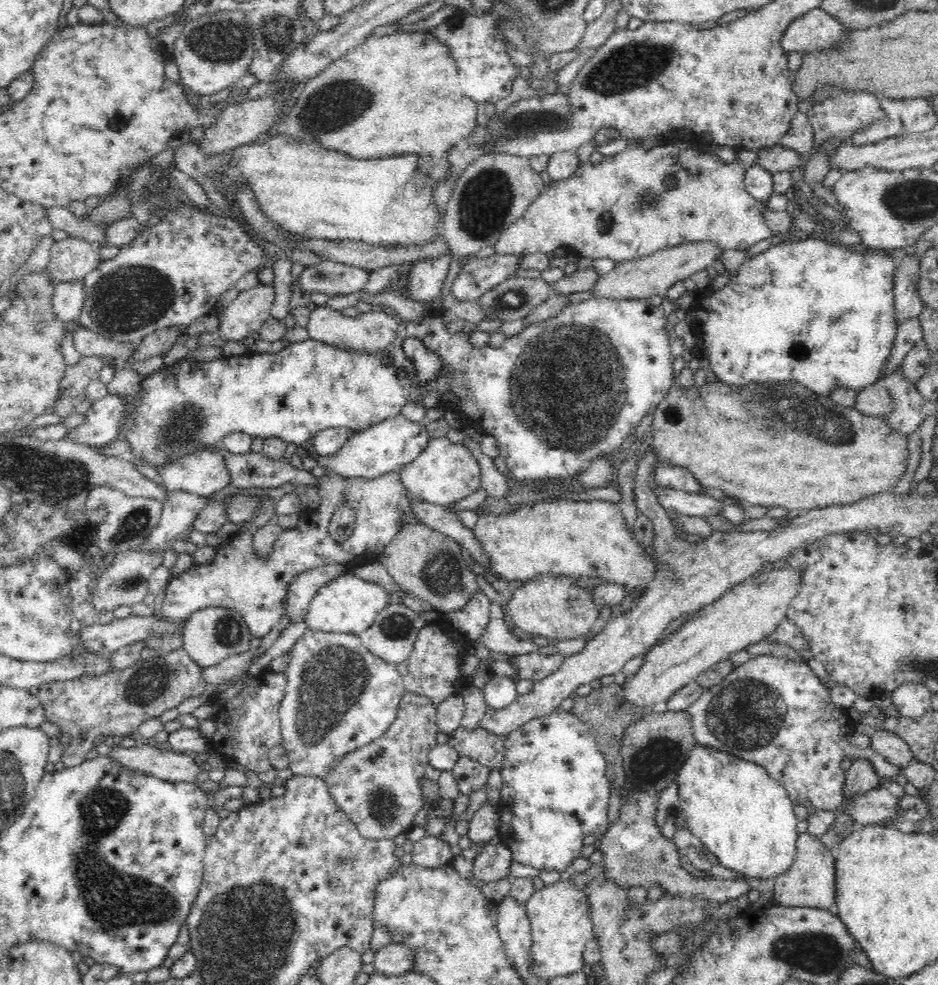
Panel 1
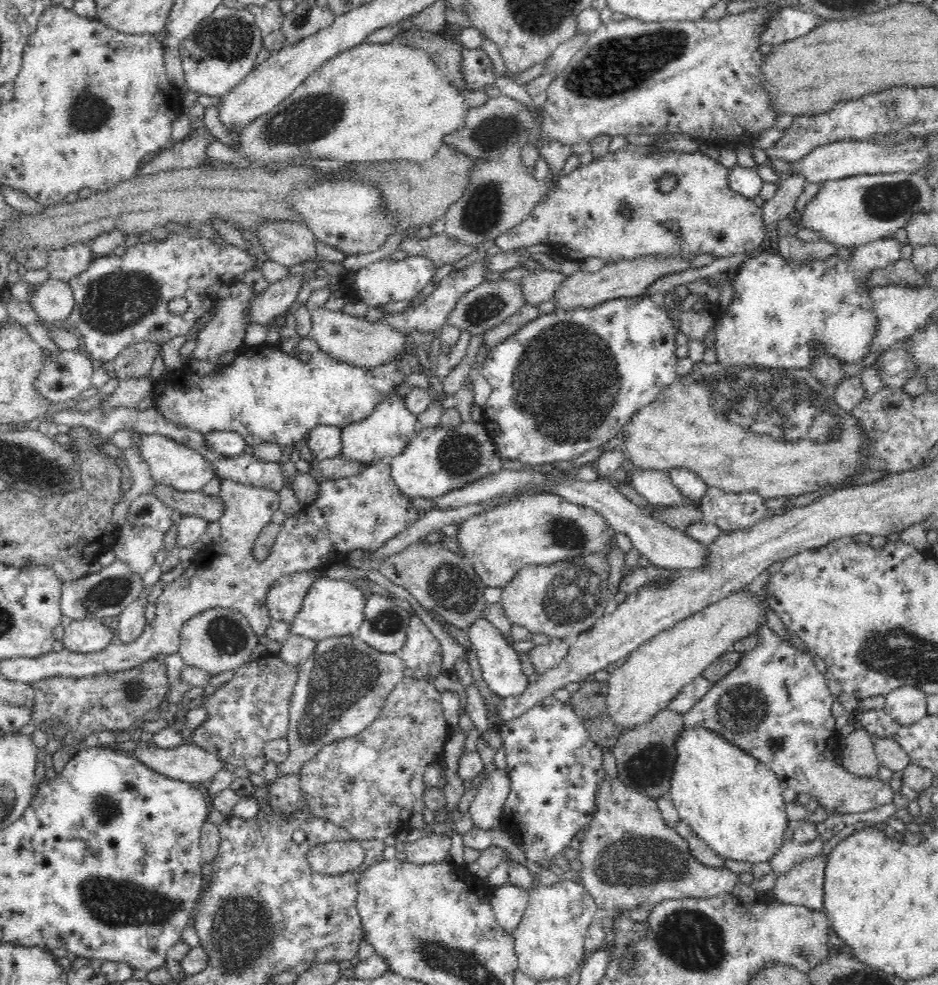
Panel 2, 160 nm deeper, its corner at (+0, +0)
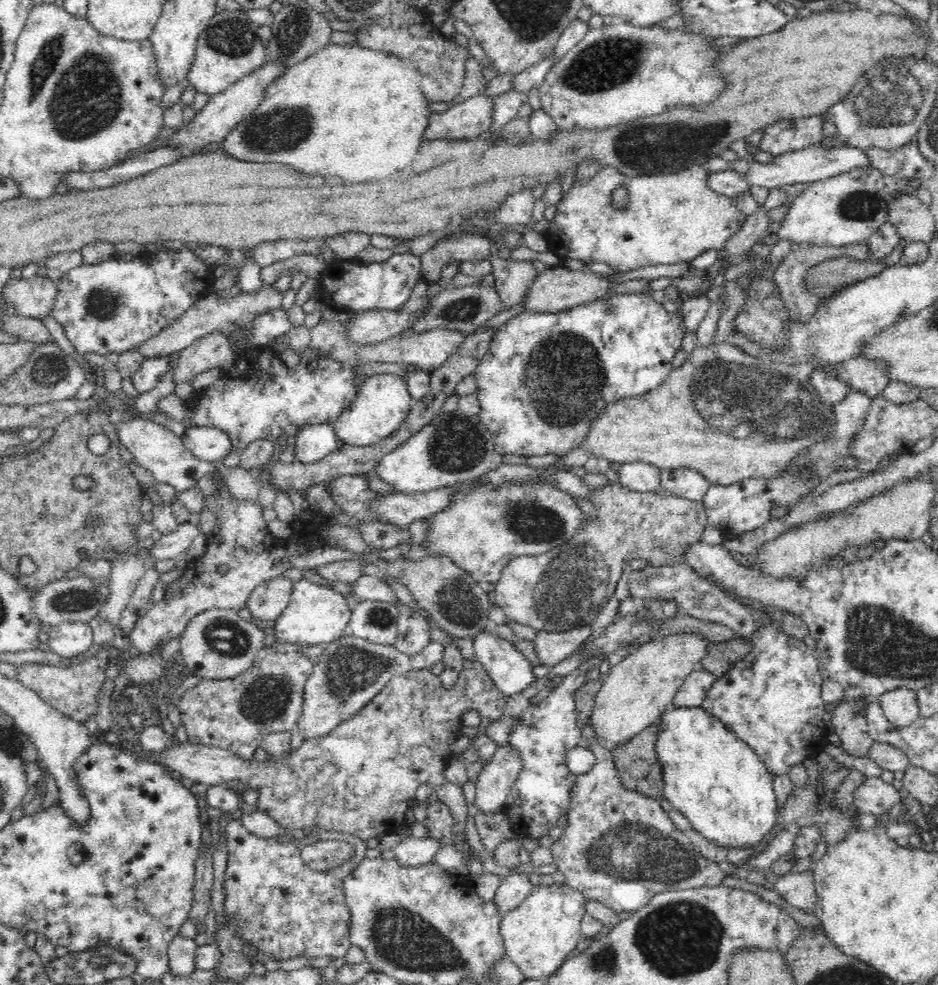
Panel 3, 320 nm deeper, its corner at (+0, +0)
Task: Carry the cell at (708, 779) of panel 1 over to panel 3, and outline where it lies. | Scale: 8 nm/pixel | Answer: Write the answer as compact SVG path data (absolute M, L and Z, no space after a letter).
M700 706L677 708L660 716L662 726L658 730L656 750L664 765L664 796L673 808L682 813L693 830L711 840L719 848L763 848L770 833L777 826L778 798L774 792L774 778L765 762L750 746L738 740L716 717Z

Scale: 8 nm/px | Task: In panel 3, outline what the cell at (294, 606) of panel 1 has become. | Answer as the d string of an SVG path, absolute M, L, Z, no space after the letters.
M284 576L258 586L248 598L248 609L253 619L278 621L289 608L294 588L294 580Z

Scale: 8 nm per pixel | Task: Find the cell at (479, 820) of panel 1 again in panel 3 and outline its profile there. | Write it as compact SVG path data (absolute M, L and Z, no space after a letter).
M509 744L496 749L475 782L475 803L482 814L502 811L522 765Z

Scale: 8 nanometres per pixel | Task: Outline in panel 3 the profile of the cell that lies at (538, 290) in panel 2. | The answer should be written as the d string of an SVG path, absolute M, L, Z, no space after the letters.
M494 256L492 274L495 278L494 287L498 289L506 310L526 302L528 292L540 272L536 270L536 264L531 260L501 259Z

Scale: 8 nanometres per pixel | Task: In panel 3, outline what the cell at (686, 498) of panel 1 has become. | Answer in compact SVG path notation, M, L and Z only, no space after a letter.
M646 462L622 463L619 482L636 492L658 492L662 488L661 468Z

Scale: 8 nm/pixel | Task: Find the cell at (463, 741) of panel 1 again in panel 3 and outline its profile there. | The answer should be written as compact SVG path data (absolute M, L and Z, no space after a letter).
M466 659L464 672L462 672L459 682L453 687L453 690L448 691L444 689L439 676L434 675L428 668L424 668L424 670L410 670L409 673L403 674L402 676L394 676L390 680L390 683L380 692L379 696L374 699L373 702L370 702L366 708L364 708L366 712L362 710L362 712L360 712L360 714L356 714L354 718L346 720L344 724L340 724L338 728L334 728L328 736L322 736L320 738L316 738L316 740L304 740L304 742L289 756L281 756L277 762L268 762L268 760L258 761L256 759L254 762L246 762L227 750L202 743L192 743L190 741L187 741L186 743L178 743L176 746L169 746L163 751L158 752L156 762L161 764L163 768L167 769L169 772L178 772L180 776L184 776L184 778L188 778L188 780L193 780L195 783L199 782L200 785L208 784L208 786L212 786L215 784L227 784L232 780L240 780L246 790L250 788L258 789L258 791L260 791L260 796L258 796L257 808L266 809L266 813L268 813L270 817L274 818L276 822L282 824L282 826L288 828L289 830L290 828L303 830L306 827L315 827L316 829L324 829L326 831L338 831L343 834L348 833L363 839L376 838L376 836L388 834L398 835L400 828L406 824L406 812L408 812L408 808L410 808L410 802L415 802L418 787L426 783L432 783L432 785L435 786L434 790L439 793L441 800L446 802L448 806L450 806L450 810L453 812L454 833L456 833L456 836L467 836L466 822L468 822L468 806L466 804L466 800L464 799L462 787L460 785L450 783L445 778L446 763L450 760L450 758L452 758L450 746L452 746L452 744L454 744L454 742L456 742L456 740L458 740L461 736L461 728L463 725L460 716L462 716L464 712L467 712L467 710L474 710L475 708L476 712L480 714L480 718L482 720L493 722L502 714L503 708L506 706L506 702L507 697L500 692L498 688L496 688L494 682L490 679L490 676L488 676L486 671L482 668L482 665L477 662L477 659Z

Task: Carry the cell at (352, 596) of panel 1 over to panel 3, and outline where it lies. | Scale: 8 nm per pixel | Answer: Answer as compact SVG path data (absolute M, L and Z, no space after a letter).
M301 579L295 582L289 608L275 622L272 632L275 640L294 645L318 645L334 642L348 633L353 614L353 604L342 592L336 592L329 586L319 586L310 580Z

